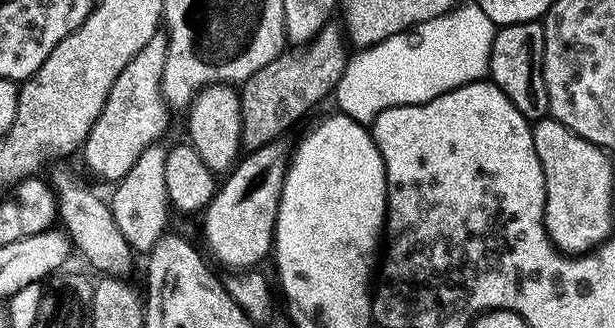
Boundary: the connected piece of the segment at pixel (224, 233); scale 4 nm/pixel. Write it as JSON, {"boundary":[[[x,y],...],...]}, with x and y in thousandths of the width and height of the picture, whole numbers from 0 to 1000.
{"boundary":[[[449,427],[431,439],[429,448],[418,451],[408,466],[397,466],[389,491],[382,497],[379,515],[361,546],[359,564],[351,576],[345,610],[338,619],[327,652],[330,668],[330,738],[337,747],[335,771],[345,790],[351,787],[363,811],[371,811],[376,829],[402,829],[420,814],[420,799],[428,784],[439,777],[444,762],[447,732],[447,674],[450,671],[450,634],[454,631],[454,601],[460,570],[460,543],[467,534],[467,497],[470,491],[468,448],[459,445],[460,433]]]}

